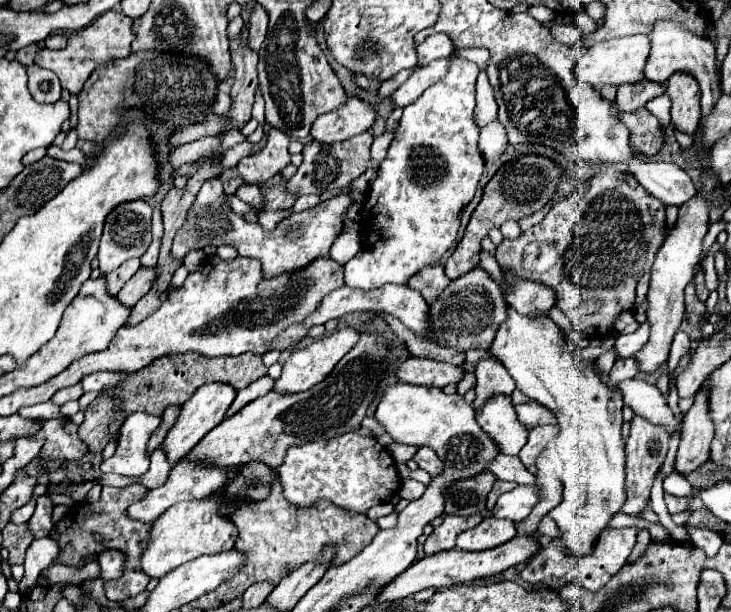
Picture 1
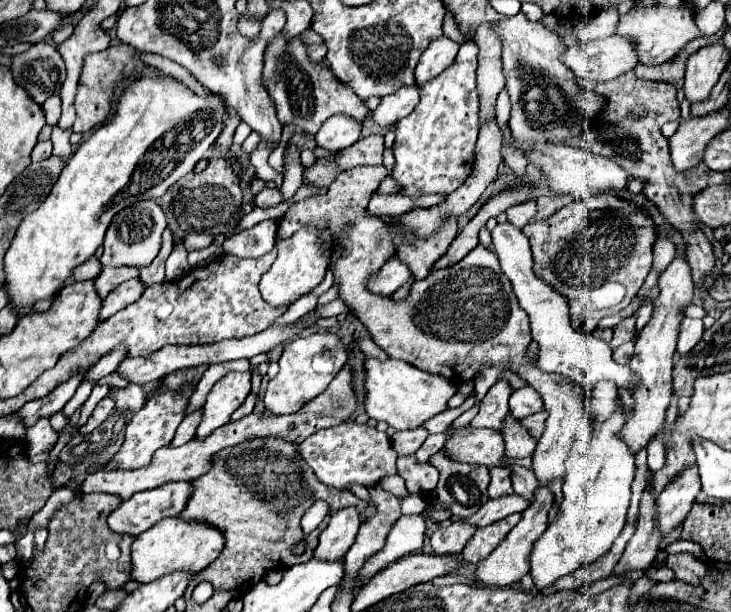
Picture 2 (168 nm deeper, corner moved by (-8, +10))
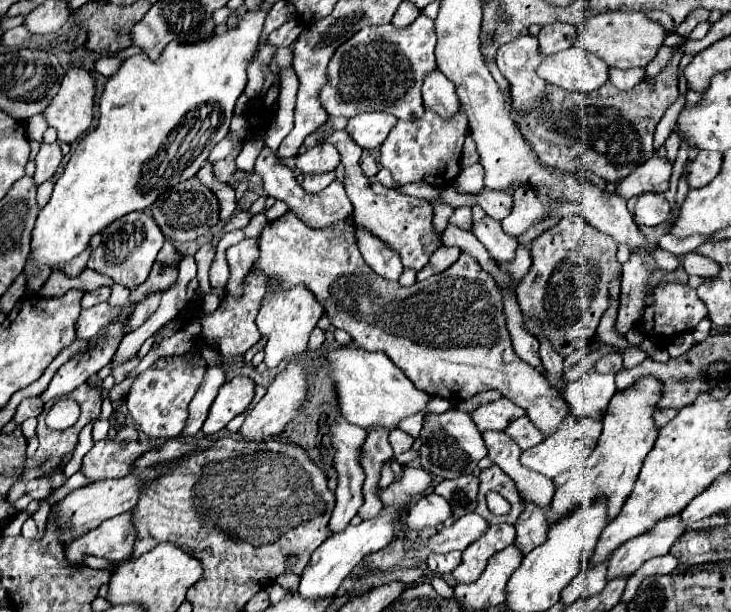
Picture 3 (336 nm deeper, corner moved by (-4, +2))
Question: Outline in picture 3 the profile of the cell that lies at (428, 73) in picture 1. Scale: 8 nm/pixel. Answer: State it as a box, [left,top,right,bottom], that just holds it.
[346,112,398,150]

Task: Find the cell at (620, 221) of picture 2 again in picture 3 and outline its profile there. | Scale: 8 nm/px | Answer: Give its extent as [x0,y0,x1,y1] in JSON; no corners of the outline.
[516,216,622,356]

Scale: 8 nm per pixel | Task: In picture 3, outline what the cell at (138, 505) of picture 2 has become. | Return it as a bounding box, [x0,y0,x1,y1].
[66,512,136,566]

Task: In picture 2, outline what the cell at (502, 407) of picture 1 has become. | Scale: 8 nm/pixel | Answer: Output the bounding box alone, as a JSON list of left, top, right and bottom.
[502,414,538,460]

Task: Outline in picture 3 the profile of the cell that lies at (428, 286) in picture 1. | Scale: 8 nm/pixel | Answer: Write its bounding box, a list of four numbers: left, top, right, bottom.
[306,128,442,272]

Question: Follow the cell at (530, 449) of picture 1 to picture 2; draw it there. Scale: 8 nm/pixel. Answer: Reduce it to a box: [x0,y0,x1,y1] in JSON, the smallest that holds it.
[520,410,546,438]

